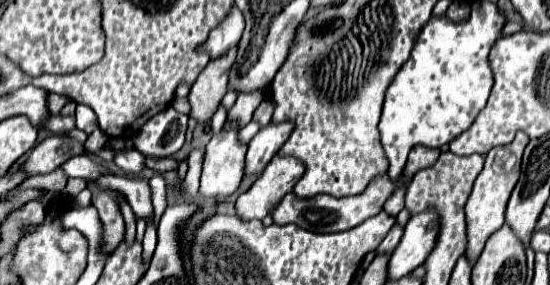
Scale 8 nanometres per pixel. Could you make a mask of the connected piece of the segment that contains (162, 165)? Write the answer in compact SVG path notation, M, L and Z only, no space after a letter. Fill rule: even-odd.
M146 158L146 168L156 172L166 172L166 170L178 168L178 162L172 158Z

